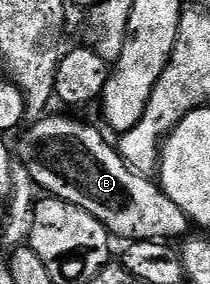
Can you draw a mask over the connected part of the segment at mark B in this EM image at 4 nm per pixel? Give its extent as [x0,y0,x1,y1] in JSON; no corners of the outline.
[18,116,190,242]

